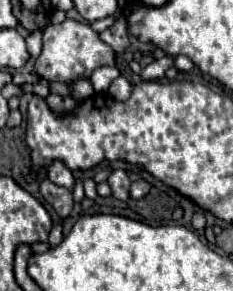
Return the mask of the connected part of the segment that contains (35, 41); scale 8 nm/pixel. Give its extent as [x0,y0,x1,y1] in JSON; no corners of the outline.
[27,32,41,58]

